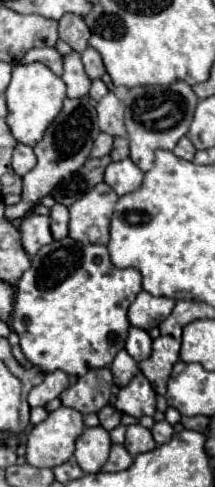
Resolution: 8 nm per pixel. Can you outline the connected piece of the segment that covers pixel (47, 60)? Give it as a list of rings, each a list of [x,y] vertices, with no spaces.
[[[33,48],[33,50],[27,52],[27,56],[21,62],[23,64],[41,62],[47,68],[51,68],[57,76],[63,74],[63,56],[57,52],[57,48]]]

